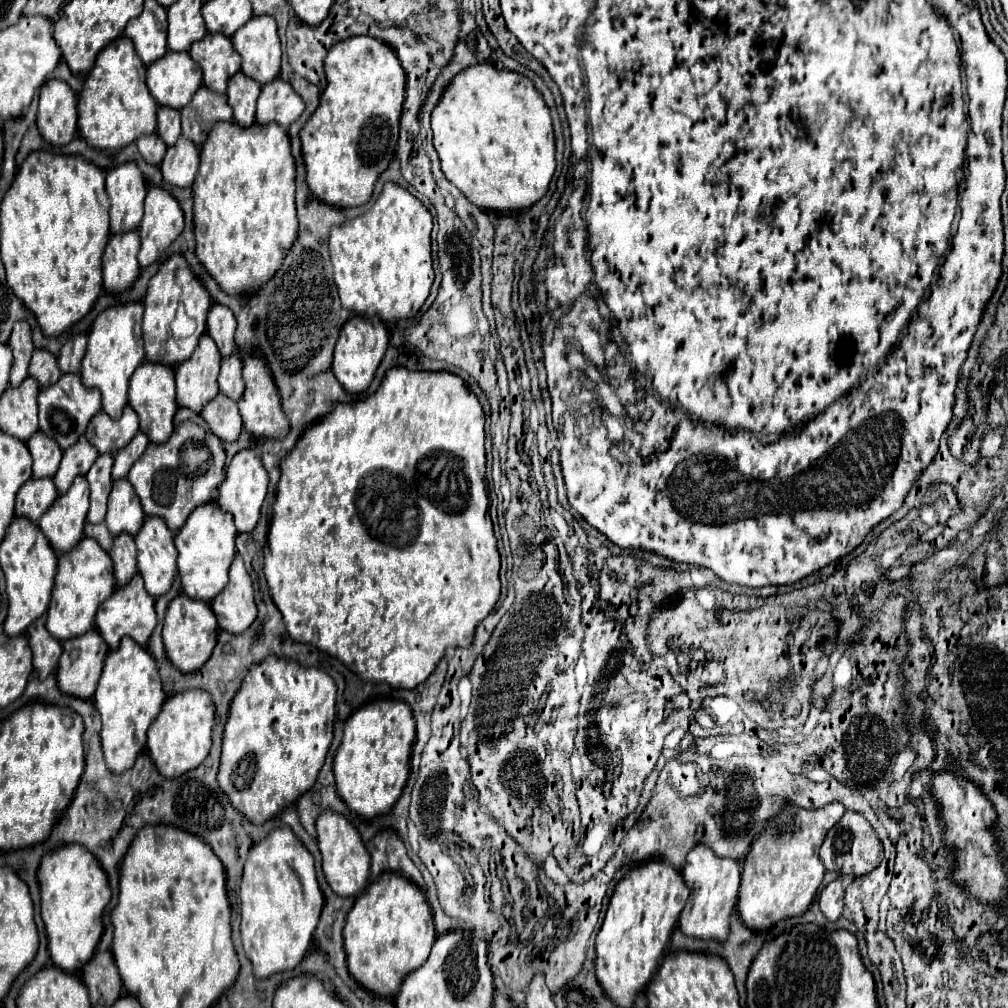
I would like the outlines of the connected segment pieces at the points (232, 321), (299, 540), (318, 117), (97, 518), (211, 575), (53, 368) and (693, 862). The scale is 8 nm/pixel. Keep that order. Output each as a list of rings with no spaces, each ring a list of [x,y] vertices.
[[[214,304],[208,312],[208,334],[216,342],[220,354],[226,358],[234,348],[234,332],[236,332],[236,318],[232,310],[224,304]]]
[[[390,368],[380,388],[372,396],[354,404],[334,404],[324,418],[300,436],[296,448],[280,462],[280,482],[264,556],[264,576],[268,590],[272,592],[272,600],[282,612],[290,638],[294,642],[312,644],[318,650],[338,658],[364,682],[384,682],[394,688],[416,688],[422,684],[444,656],[446,646],[470,646],[478,622],[490,614],[500,596],[500,554],[488,514],[490,500],[486,494],[484,464],[484,412],[476,394],[458,374]]]
[[[352,36],[334,44],[324,60],[324,72],[328,86],[320,96],[320,104],[310,120],[304,124],[302,138],[302,156],[306,164],[306,180],[312,194],[332,206],[364,206],[370,202],[376,178],[388,168],[396,152],[398,142],[398,120],[404,104],[404,86],[406,74],[400,66],[396,52],[370,36]]]
[[[98,456],[92,468],[86,474],[90,484],[90,510],[86,520],[92,524],[100,524],[106,516],[106,498],[112,488],[112,456]]]
[[[208,502],[192,510],[192,516],[188,516],[184,528],[180,528],[180,532],[174,536],[174,544],[178,550],[178,576],[182,582],[182,590],[190,598],[210,602],[228,584],[228,568],[236,554],[234,538],[234,520],[232,516],[222,512],[218,504]]]
[[[34,350],[28,366],[28,374],[36,378],[40,386],[48,386],[48,384],[54,384],[62,372],[58,368],[56,358],[48,350]]]
[[[696,846],[682,868],[682,876],[688,888],[692,888],[690,898],[680,914],[680,930],[694,938],[714,938],[726,940],[730,928],[730,914],[736,908],[738,886],[740,886],[740,864],[732,858],[720,858],[708,846]]]

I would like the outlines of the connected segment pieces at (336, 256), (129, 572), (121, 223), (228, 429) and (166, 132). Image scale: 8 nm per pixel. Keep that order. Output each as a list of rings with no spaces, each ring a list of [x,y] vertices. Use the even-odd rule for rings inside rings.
[[[394,182],[384,184],[378,200],[366,214],[356,216],[340,226],[334,226],[330,232],[328,248],[334,266],[334,282],[338,286],[338,294],[344,308],[368,318],[378,314],[384,322],[414,316],[428,298],[434,280],[434,270],[430,262],[432,260],[430,232],[432,232],[432,214],[428,212],[428,208],[418,198],[414,198],[406,188]]]
[[[126,532],[114,536],[112,548],[110,548],[110,558],[114,562],[114,576],[118,586],[126,586],[128,580],[136,574],[136,546],[134,538]]]
[[[126,162],[106,174],[106,194],[110,200],[110,232],[136,230],[144,214],[148,184],[134,162]]]
[[[218,394],[212,402],[208,402],[200,416],[208,422],[210,430],[222,440],[222,442],[234,442],[240,436],[242,430],[242,416],[238,412],[238,406],[234,400],[226,398],[224,394]]]
[[[162,106],[158,110],[158,128],[156,128],[156,132],[160,134],[160,138],[168,146],[172,146],[180,136],[180,112],[174,110],[174,108]]]

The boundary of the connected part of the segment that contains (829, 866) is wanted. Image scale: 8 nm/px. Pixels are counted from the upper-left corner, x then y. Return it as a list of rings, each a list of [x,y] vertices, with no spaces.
[[[846,810],[840,822],[826,834],[822,848],[820,848],[820,860],[828,872],[838,872],[840,876],[864,876],[872,872],[884,858],[882,842],[878,840],[876,832],[868,824],[868,820],[852,810]]]

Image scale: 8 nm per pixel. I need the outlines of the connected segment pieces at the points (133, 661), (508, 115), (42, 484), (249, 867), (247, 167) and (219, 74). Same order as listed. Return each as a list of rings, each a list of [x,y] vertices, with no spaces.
[[[124,638],[118,650],[108,654],[108,660],[104,662],[104,672],[100,676],[100,684],[94,694],[94,706],[102,718],[102,750],[106,764],[112,772],[120,774],[132,768],[136,756],[146,746],[146,730],[162,710],[164,700],[166,694],[162,690],[154,658],[132,638]]]
[[[488,62],[464,68],[444,88],[432,110],[430,126],[444,176],[478,208],[502,212],[526,210],[546,194],[556,170],[552,118],[542,94],[526,76],[506,68],[500,70]]]
[[[30,478],[16,496],[16,516],[26,516],[32,522],[38,522],[40,516],[52,506],[58,492],[52,480]]]
[[[290,826],[272,830],[252,846],[240,884],[240,932],[256,978],[268,978],[298,966],[310,950],[322,906],[324,896],[316,880],[314,858]]]
[[[236,122],[216,124],[212,128],[212,132],[208,134],[208,140],[202,144],[200,170],[198,170],[196,180],[192,184],[192,194],[194,194],[194,234],[196,234],[196,256],[198,256],[198,260],[204,264],[204,268],[212,274],[212,278],[220,284],[220,288],[224,292],[228,292],[228,294],[250,294],[250,292],[258,290],[280,268],[284,254],[290,250],[292,242],[298,236],[298,218],[296,218],[296,202],[294,202],[296,168],[294,168],[294,160],[290,154],[288,132],[284,128],[280,128],[280,124],[252,124],[250,128],[244,128]]]
[[[206,34],[188,50],[204,74],[204,84],[214,92],[226,92],[226,82],[240,70],[240,56],[226,34]]]

